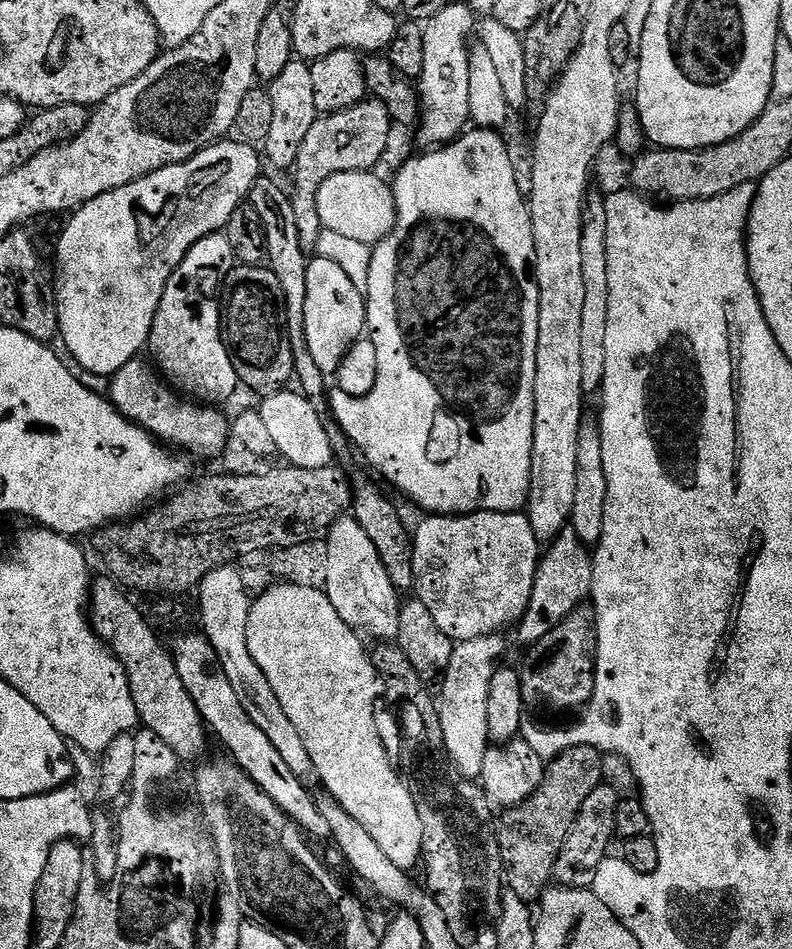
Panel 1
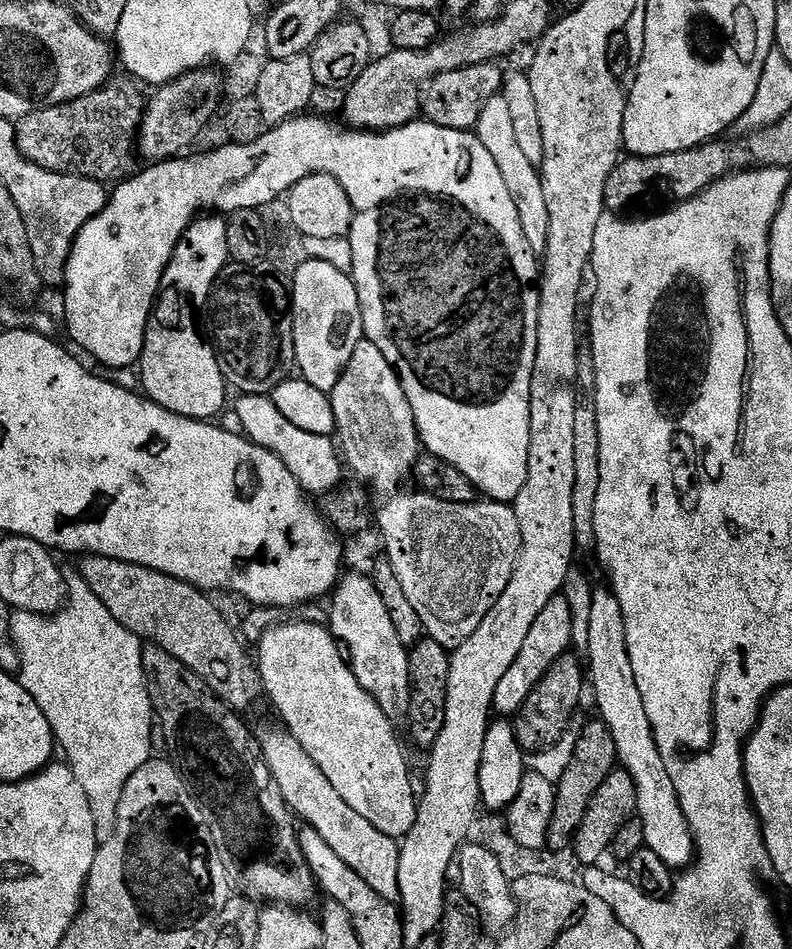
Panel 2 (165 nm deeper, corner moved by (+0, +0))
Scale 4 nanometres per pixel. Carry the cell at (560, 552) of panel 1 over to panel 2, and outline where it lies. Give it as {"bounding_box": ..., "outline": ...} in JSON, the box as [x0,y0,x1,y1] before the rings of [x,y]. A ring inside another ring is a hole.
{"bounding_box":[492,594,574,717],"outline":[[[563,594],[546,602],[546,607],[542,609],[542,614],[538,614],[534,626],[530,626],[522,651],[518,654],[518,658],[514,658],[514,666],[510,666],[510,670],[506,670],[502,682],[498,682],[498,690],[494,690],[492,706],[501,717],[515,717],[526,702],[526,698],[530,698],[530,694],[538,686],[538,682],[542,682],[546,670],[550,670],[550,666],[554,666],[554,662],[558,662],[558,658],[572,648],[573,624],[574,618],[570,614],[570,602],[566,602]]]}

